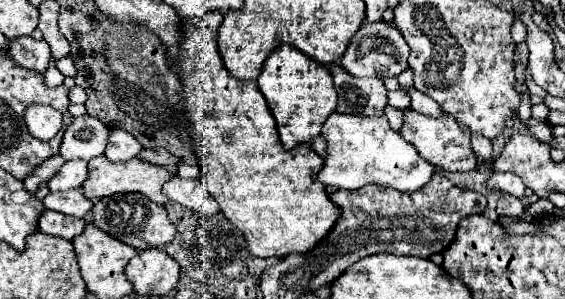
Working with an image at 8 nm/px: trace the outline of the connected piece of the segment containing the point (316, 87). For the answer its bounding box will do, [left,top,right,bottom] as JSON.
[257,46,337,150]

